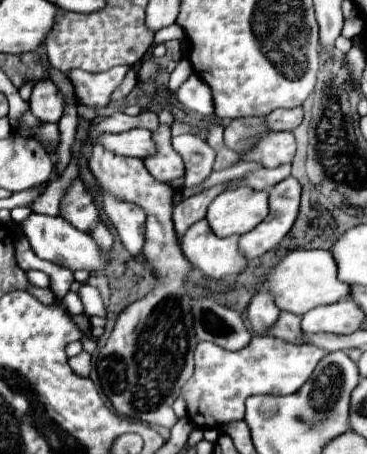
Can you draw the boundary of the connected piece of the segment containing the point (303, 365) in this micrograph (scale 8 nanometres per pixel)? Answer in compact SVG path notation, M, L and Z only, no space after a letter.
M262 335L252 337L252 341L240 351L226 351L210 341L200 341L194 351L194 375L182 389L182 397L188 405L188 417L202 429L218 427L228 421L240 421L246 397L258 393L290 395L298 391L324 355L326 351L320 347L294 345L284 339Z

